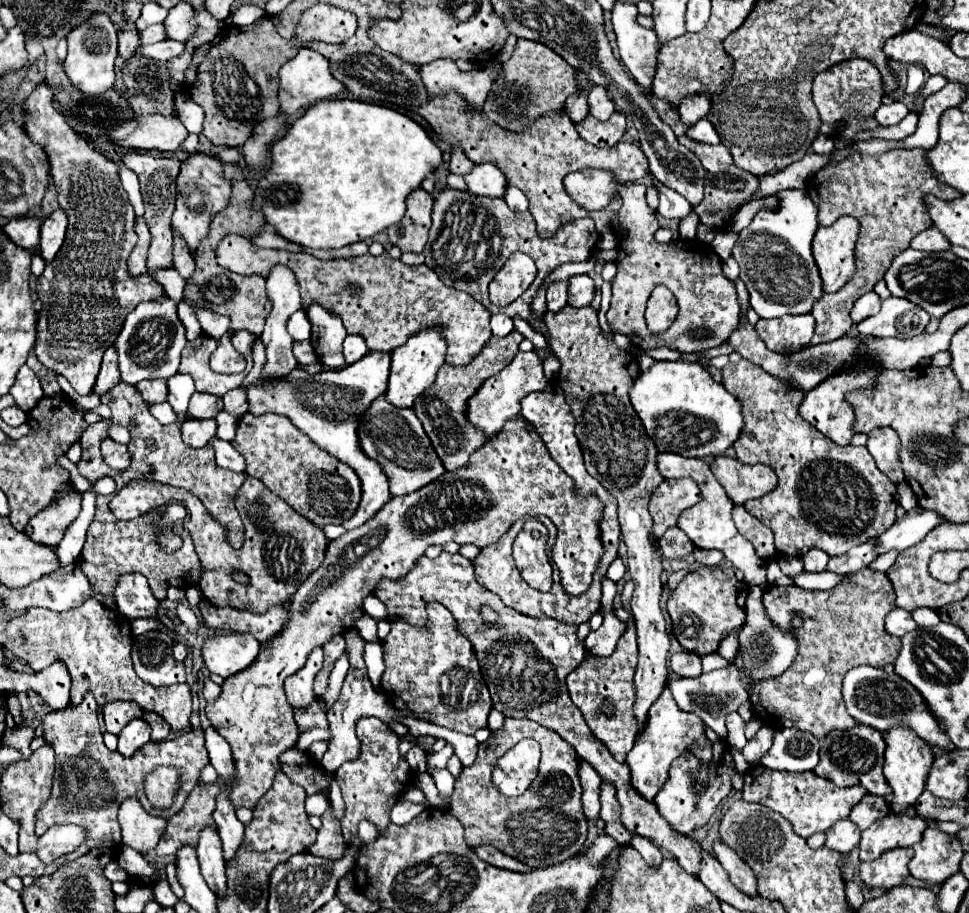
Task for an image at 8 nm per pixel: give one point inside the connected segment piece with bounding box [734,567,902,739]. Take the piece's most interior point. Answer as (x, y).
(843, 627)

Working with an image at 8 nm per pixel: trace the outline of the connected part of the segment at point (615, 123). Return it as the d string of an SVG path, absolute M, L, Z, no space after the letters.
M612 113L612 117L608 121L598 121L592 115L588 115L586 119L582 119L580 123L574 123L578 135L592 145L598 147L612 147L614 143L618 143L624 135L626 129L626 117L624 113Z

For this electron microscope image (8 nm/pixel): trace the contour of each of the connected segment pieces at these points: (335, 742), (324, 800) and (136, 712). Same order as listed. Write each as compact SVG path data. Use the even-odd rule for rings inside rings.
M354 629L354 631L346 631L344 633L344 639L346 639L346 653L348 653L348 661L350 661L350 671L344 679L344 687L342 687L342 693L338 697L338 701L334 703L334 707L328 711L328 721L330 721L330 733L332 733L332 739L328 741L328 751L324 753L322 757L322 767L326 771L338 771L342 763L346 761L356 761L360 757L360 741L356 737L356 721L360 717L370 717L370 715L382 715L382 713L388 713L388 723L392 723L392 711L398 711L390 699L382 693L376 693L374 685L370 683L368 675L366 675L366 665L364 665L364 645L366 641L360 637L360 633Z
M314 793L314 795L306 797L306 813L308 815L324 815L328 807L330 807L330 799L324 793Z
M112 701L106 703L102 707L102 715L104 715L104 723L106 723L106 731L118 735L118 731L132 719L140 717L144 711L132 703L132 701Z

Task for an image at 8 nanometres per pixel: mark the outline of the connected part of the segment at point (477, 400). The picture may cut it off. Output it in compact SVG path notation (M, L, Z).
M528 351L528 353L518 353L512 363L508 363L498 375L490 377L476 395L472 395L472 399L468 401L468 419L472 421L472 425L482 427L482 431L486 435L494 435L498 433L506 421L512 421L520 415L520 401L532 393L532 391L542 391L546 387L546 377L542 371L542 361L536 355L536 351Z

